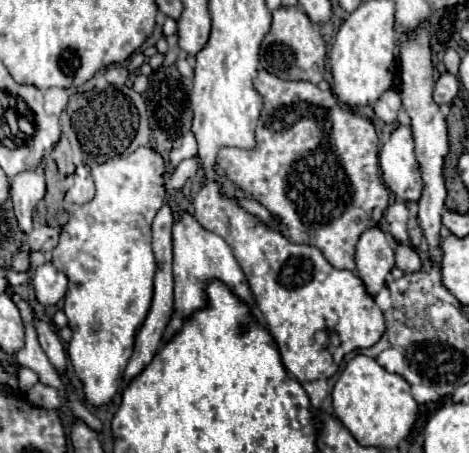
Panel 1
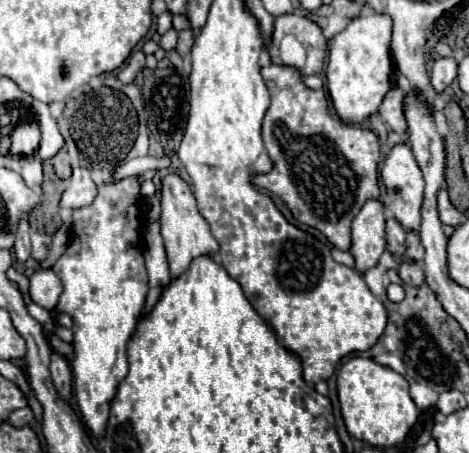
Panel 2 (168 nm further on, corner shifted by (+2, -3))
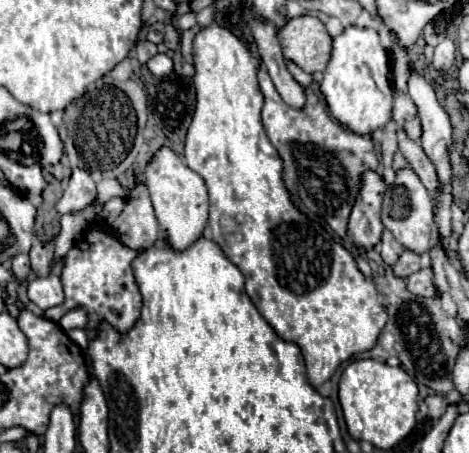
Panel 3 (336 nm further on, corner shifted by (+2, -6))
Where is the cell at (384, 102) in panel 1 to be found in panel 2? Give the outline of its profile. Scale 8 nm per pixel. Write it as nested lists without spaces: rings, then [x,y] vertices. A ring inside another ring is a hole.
[[[399,87],[392,88],[386,94],[378,113],[392,127],[392,131],[396,131],[398,135],[406,133],[408,125],[404,119],[404,92]]]

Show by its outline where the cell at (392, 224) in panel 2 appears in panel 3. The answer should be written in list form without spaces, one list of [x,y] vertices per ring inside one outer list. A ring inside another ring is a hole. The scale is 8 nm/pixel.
[[[384,230],[382,234],[382,242],[380,242],[380,254],[382,254],[382,260],[388,264],[388,266],[394,266],[400,258],[400,254],[404,252],[404,246],[396,242],[396,238],[392,236],[390,230]]]

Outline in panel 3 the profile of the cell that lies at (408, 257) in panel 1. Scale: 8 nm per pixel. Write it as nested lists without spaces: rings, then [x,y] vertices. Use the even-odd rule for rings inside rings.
[[[422,268],[414,274],[410,274],[406,278],[406,286],[412,294],[416,296],[436,296],[436,288],[434,288],[434,282],[432,282],[432,270],[430,268]]]

